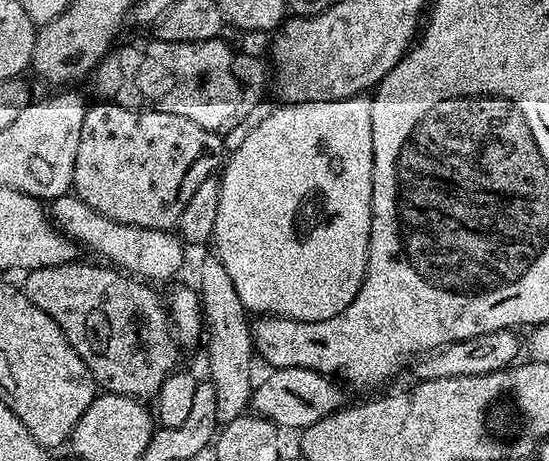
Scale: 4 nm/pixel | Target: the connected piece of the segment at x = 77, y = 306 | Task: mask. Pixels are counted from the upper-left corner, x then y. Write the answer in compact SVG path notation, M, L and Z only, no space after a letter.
M100 262L80 263L31 269L25 275L28 277L25 278L24 284L22 283L24 296L30 298L30 302L34 302L38 310L42 310L42 314L50 314L50 318L58 322L62 334L66 334L70 346L76 351L78 358L86 362L90 374L104 392L132 396L143 401L155 398L160 392L162 382L166 382L166 378L178 368L178 341L172 331L165 301L152 289L155 287L143 279Z

